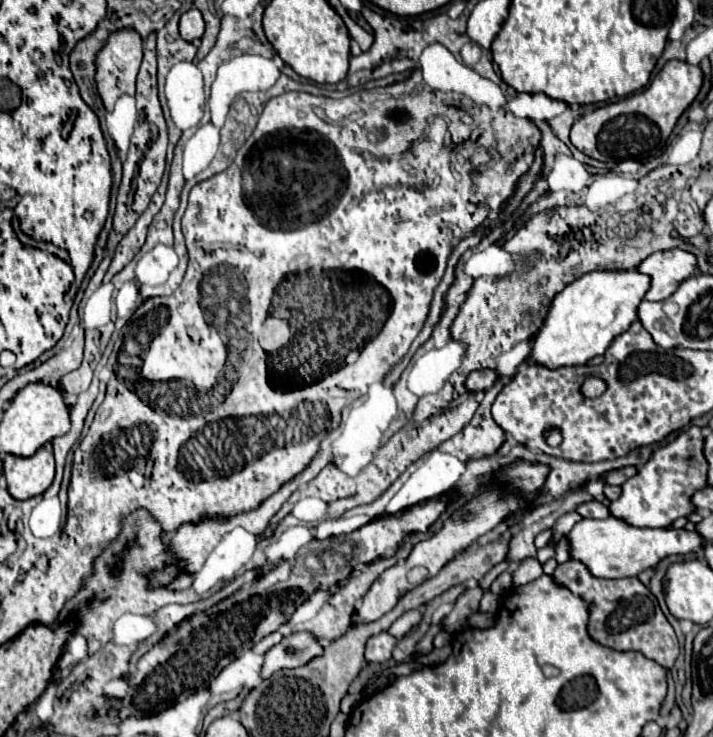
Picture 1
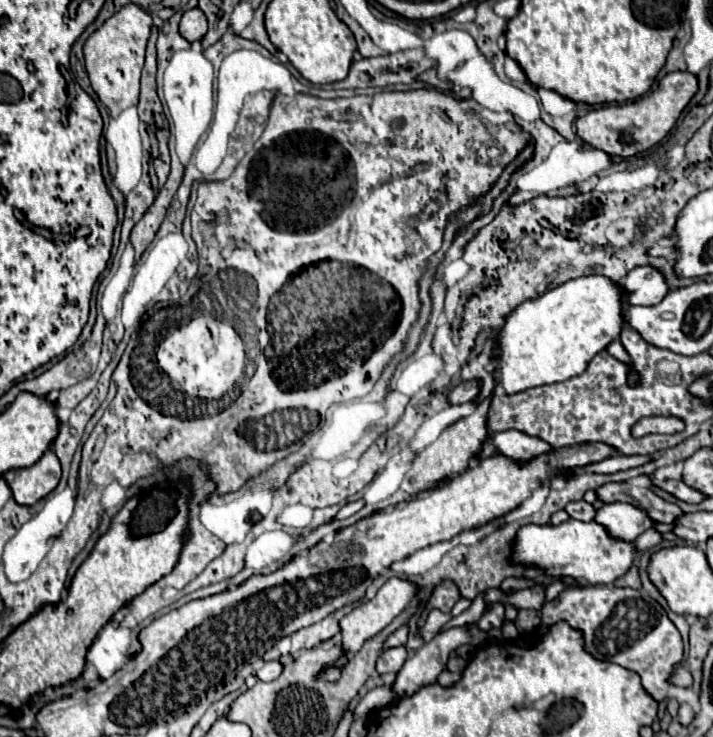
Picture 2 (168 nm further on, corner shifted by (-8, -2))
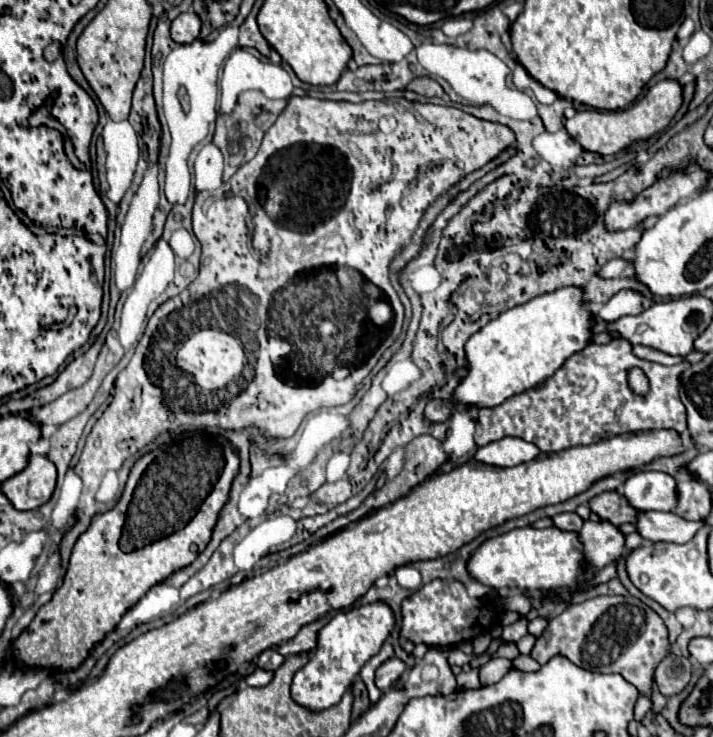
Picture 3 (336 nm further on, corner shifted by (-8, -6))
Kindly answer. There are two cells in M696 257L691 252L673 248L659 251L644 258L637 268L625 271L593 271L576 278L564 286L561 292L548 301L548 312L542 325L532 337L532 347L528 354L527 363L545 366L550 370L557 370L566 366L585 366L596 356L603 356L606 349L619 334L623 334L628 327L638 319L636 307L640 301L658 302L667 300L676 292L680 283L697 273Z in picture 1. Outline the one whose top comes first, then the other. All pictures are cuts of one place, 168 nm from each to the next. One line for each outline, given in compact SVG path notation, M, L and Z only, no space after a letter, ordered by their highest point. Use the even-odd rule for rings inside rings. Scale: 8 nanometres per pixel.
M680 248L650 254L635 268L650 277L650 286L643 300L667 300L682 281L697 273L696 265L694 254Z
M632 269L593 271L576 278L548 301L548 312L532 337L527 363L557 370L566 366L585 366L596 356L603 356L619 334L638 319L636 307L650 286L647 274Z

